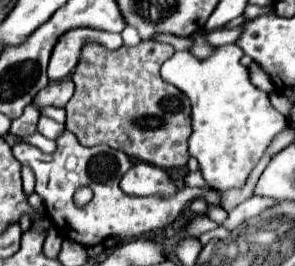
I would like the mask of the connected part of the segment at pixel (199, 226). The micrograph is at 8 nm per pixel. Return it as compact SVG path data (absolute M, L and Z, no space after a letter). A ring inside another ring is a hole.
M198 215L198 217L192 219L192 223L186 227L186 231L188 231L188 235L198 237L198 235L202 235L204 231L210 231L210 229L214 229L214 227L218 227L218 223L210 221L210 219L204 217L204 215Z

